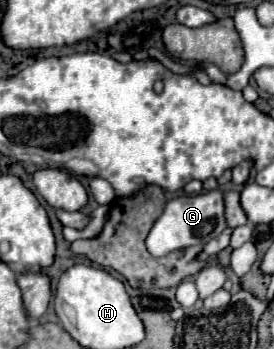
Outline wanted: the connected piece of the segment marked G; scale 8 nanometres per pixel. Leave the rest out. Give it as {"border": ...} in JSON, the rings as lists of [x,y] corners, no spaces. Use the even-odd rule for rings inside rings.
{"border":[[[211,190],[205,194],[195,196],[177,196],[165,204],[165,210],[161,218],[155,222],[147,236],[147,250],[153,256],[165,256],[173,250],[195,246],[195,244],[207,244],[211,238],[217,238],[227,228],[225,222],[225,202],[223,202],[223,190]]]}

